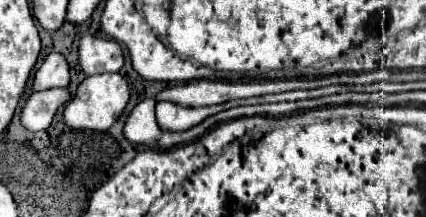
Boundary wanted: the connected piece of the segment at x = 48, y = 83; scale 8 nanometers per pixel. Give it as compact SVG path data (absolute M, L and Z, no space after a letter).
M51 52L35 74L33 90L41 92L41 90L61 88L61 86L67 88L69 80L71 80L71 76L69 76L69 64L67 64L65 56L61 56L59 52Z

